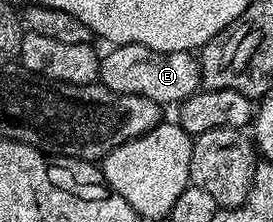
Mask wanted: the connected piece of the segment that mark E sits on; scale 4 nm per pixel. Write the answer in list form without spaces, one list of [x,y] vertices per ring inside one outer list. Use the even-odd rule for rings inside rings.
[[[121,43],[110,50],[102,56],[99,79],[117,93],[140,95],[160,105],[178,105],[200,90],[199,61],[190,51],[151,51],[140,43]]]

